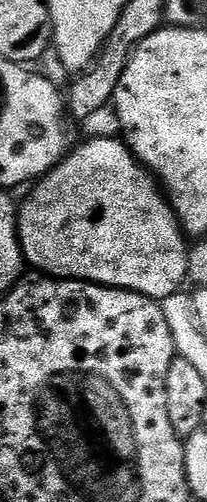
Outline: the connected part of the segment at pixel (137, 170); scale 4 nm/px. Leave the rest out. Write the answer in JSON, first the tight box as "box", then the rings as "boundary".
{"box":[16,137,190,300],"boundary":[[[119,137],[116,138],[92,138],[89,142],[82,143],[81,146],[79,143],[50,173],[45,174],[31,187],[31,190],[33,189],[32,195],[25,200],[24,206],[22,202],[19,207],[16,224],[20,233],[20,247],[24,253],[24,261],[31,269],[32,266],[36,269],[33,271],[44,276],[82,282],[98,282],[101,286],[113,286],[119,290],[132,290],[135,294],[144,294],[148,298],[163,300],[169,298],[171,294],[177,293],[183,287],[180,285],[186,282],[190,246],[186,241],[184,231],[180,228],[180,221],[176,218],[176,212],[168,202],[165,191],[158,185],[157,179],[146,167],[140,165],[140,161],[132,155],[132,150],[127,142]]]}

